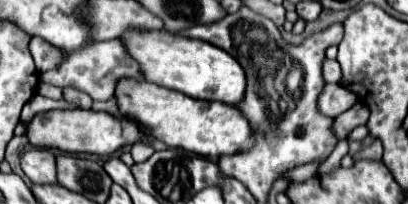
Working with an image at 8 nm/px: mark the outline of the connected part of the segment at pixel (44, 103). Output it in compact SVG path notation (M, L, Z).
M35 94L33 99L23 107L21 121L23 121L25 125L29 125L29 123L31 123L31 119L33 119L35 115L41 115L41 113L47 113L47 111L53 111L53 109L77 109L77 105L67 103L64 99L56 101L43 97L39 94Z

